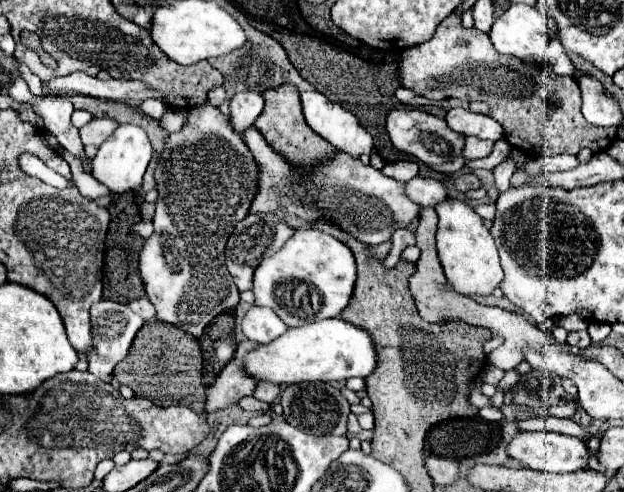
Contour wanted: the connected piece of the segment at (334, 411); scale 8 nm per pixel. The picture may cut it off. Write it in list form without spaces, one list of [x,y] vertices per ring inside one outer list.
[[[312,381],[288,385],[280,395],[280,405],[284,407],[286,421],[310,435],[346,435],[346,417],[350,413],[350,403],[342,393],[330,383]]]

